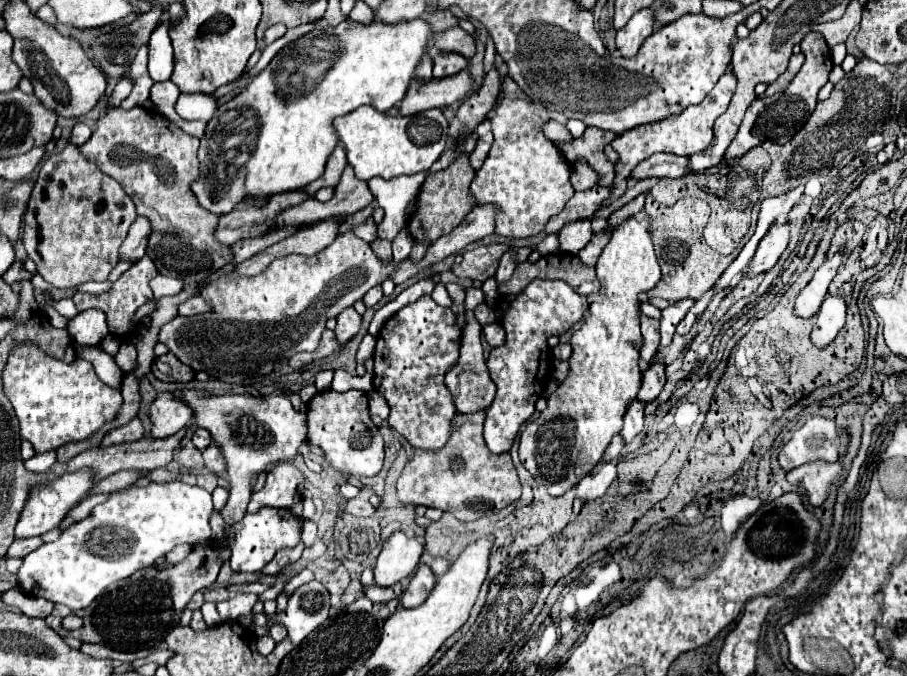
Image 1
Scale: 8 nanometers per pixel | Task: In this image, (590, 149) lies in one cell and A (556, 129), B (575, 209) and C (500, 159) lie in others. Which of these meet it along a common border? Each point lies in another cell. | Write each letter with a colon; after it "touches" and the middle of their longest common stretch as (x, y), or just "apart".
A: touches (566, 142)
B: touches (603, 185)
C: touches (563, 155)

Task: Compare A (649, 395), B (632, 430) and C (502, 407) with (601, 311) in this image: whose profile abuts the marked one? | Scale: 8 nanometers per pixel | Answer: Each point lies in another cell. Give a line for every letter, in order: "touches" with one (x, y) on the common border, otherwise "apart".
A: touches (640, 385)
B: touches (624, 415)
C: touches (587, 309)

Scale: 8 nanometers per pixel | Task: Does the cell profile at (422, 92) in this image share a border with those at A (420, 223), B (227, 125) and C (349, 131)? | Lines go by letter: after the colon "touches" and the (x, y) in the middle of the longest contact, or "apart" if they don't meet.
A: apart
B: touches (406, 92)
C: touches (421, 111)

